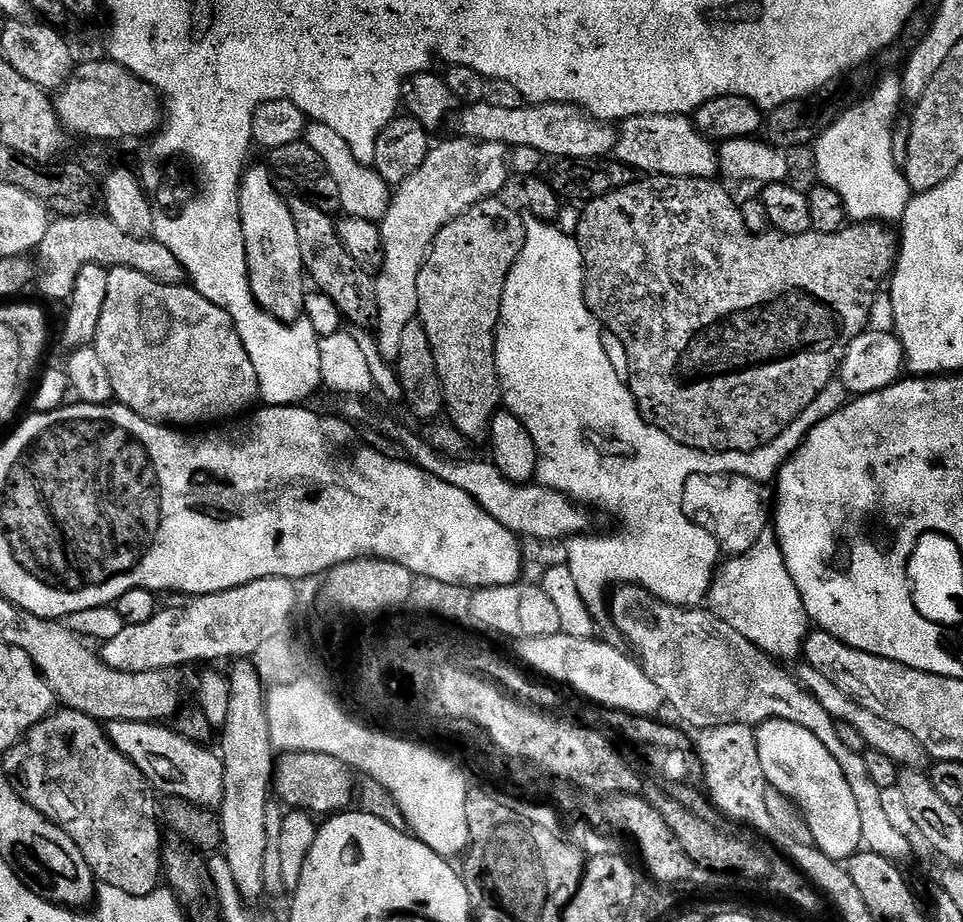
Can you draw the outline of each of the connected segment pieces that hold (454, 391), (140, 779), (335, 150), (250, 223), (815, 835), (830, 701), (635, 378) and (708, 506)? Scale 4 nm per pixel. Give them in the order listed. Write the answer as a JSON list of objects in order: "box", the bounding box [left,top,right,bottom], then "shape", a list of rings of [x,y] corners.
[{"box":[418,200,524,441],"shape":[[[483,200],[447,224],[418,274],[418,319],[434,350],[446,416],[468,440],[487,441],[492,420],[502,408],[500,375],[496,373],[500,307],[508,275],[524,245],[524,216],[502,201]]]},{"box":[2,707,162,896],"shape":[[[61,707],[59,710],[53,711],[52,715],[42,722],[35,724],[30,731],[25,732],[17,744],[3,757],[2,766],[6,770],[13,790],[27,804],[34,806],[34,810],[38,810],[38,814],[42,814],[47,820],[58,825],[66,834],[70,834],[70,838],[74,838],[74,846],[78,846],[78,850],[82,850],[82,858],[86,858],[90,870],[96,875],[100,884],[109,884],[118,890],[126,890],[126,894],[134,894],[135,896],[145,896],[161,887],[162,839],[160,840],[160,824],[162,828],[162,820],[158,815],[158,804],[156,808],[157,793],[142,774],[142,770],[138,770],[138,766],[134,766],[134,762],[130,762],[130,758],[126,758],[126,754],[122,754],[112,745],[112,740],[101,721],[90,718],[73,708]]]},{"box":[303,122,393,222],"shape":[[[312,122],[307,125],[303,141],[314,146],[314,150],[318,150],[322,162],[326,162],[327,176],[334,178],[334,182],[338,182],[338,191],[342,193],[342,209],[347,215],[373,222],[384,219],[384,215],[388,212],[388,205],[392,202],[393,189],[376,173],[375,167],[358,162],[354,158],[354,150],[346,146],[346,138],[330,130],[330,126]]]},{"box":[240,163,306,322],"shape":[[[263,163],[254,164],[240,178],[240,221],[242,238],[246,242],[250,286],[256,303],[271,316],[285,322],[295,322],[305,315],[306,295],[306,273],[296,219],[292,217],[291,203],[287,199],[284,201],[276,189],[278,184],[272,169]]]},{"box":[755,720,862,862],"shape":[[[767,720],[755,729],[758,742],[758,758],[762,762],[762,774],[775,791],[791,800],[810,826],[812,844],[823,850],[830,858],[846,862],[861,851],[862,814],[858,812],[858,802],[854,800],[854,790],[846,782],[842,766],[802,726],[785,720]]]},{"box":[794,662,929,769],"shape":[[[807,662],[801,663],[801,668],[795,669],[794,675],[807,692],[818,698],[818,702],[822,702],[822,708],[832,716],[833,720],[848,722],[850,726],[854,726],[866,738],[869,749],[884,754],[886,758],[892,759],[896,765],[904,768],[923,769],[929,763],[928,752],[922,746],[922,742],[914,738],[914,734],[902,730],[902,726],[896,725],[895,722],[886,722],[886,718],[881,718],[878,714],[873,714],[871,710],[866,710],[866,706],[854,702],[850,694],[838,690],[838,686],[834,686],[834,682],[826,678],[826,674],[818,674],[814,666],[810,666]]]},{"box":[574,176,898,452],"shape":[[[654,176],[637,179],[622,190],[614,190],[602,198],[587,201],[583,205],[580,213],[580,225],[576,227],[574,235],[578,246],[582,250],[582,258],[584,259],[584,300],[588,303],[589,310],[596,315],[597,320],[606,329],[607,335],[618,339],[625,347],[631,368],[631,376],[627,385],[631,388],[632,397],[635,398],[636,404],[640,407],[641,416],[658,430],[662,430],[667,436],[674,438],[675,442],[681,443],[682,446],[692,447],[694,450],[704,452],[753,452],[760,448],[762,442],[767,442],[778,434],[782,434],[794,422],[794,418],[798,418],[802,414],[802,410],[806,410],[806,406],[810,406],[810,402],[814,402],[814,398],[818,398],[818,394],[823,388],[837,379],[845,349],[848,347],[848,344],[854,342],[854,338],[858,338],[869,327],[868,319],[872,316],[872,307],[876,304],[876,295],[879,294],[880,287],[883,284],[885,287],[886,281],[891,277],[896,267],[898,236],[893,229],[891,232],[888,229],[891,227],[884,222],[852,222],[845,226],[841,232],[835,232],[834,234],[810,231],[806,234],[785,236],[782,232],[769,230],[763,232],[761,236],[756,236],[750,230],[746,230],[746,222],[740,213],[740,204],[737,201],[732,201],[731,194],[722,185],[716,183],[715,179],[699,180],[698,178],[678,178],[677,176]]]},{"box":[684,474,770,558],"shape":[[[694,474],[686,482],[684,487],[684,511],[692,517],[696,523],[700,524],[703,528],[707,529],[708,532],[714,534],[714,538],[720,544],[720,551],[725,557],[731,558],[734,556],[741,556],[746,554],[746,550],[750,550],[750,546],[754,546],[754,542],[758,542],[758,538],[762,538],[762,534],[769,531],[770,528],[770,496],[766,493],[765,485],[754,482],[750,478],[745,476],[719,476],[718,474]]]}]

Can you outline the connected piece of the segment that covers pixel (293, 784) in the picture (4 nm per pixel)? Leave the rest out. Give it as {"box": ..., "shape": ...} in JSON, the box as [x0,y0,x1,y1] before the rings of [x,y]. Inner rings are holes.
{"box":[274,752,358,818],"shape":[[[285,752],[277,759],[274,769],[274,796],[281,800],[279,803],[285,809],[307,812],[316,818],[327,818],[351,809],[357,792],[358,780],[353,769],[330,754]]]}

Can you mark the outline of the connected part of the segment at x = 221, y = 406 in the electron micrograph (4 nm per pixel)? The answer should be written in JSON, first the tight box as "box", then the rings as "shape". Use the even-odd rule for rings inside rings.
{"box":[94,268,260,430],"shape":[[[113,268],[109,271],[108,277],[110,283],[106,289],[106,302],[102,308],[102,318],[96,331],[94,347],[98,350],[98,358],[102,358],[106,371],[110,373],[110,382],[114,385],[115,399],[119,403],[134,410],[134,414],[152,420],[156,424],[179,426],[184,430],[188,430],[191,424],[212,424],[215,420],[228,420],[231,416],[238,415],[239,412],[246,411],[245,413],[247,413],[257,403],[260,386],[258,374],[254,372],[254,362],[250,360],[250,354],[246,352],[246,346],[242,342],[232,319],[218,306],[214,306],[214,302],[202,298],[202,294],[191,286],[160,284],[146,274],[138,274],[138,270]]]}

